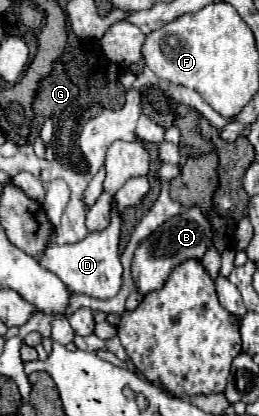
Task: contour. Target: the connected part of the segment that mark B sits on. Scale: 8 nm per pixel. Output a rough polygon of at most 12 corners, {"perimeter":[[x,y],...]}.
{"perimeter":[[197,206],[167,220],[135,250],[141,294],[173,268],[201,260],[213,238]]}

